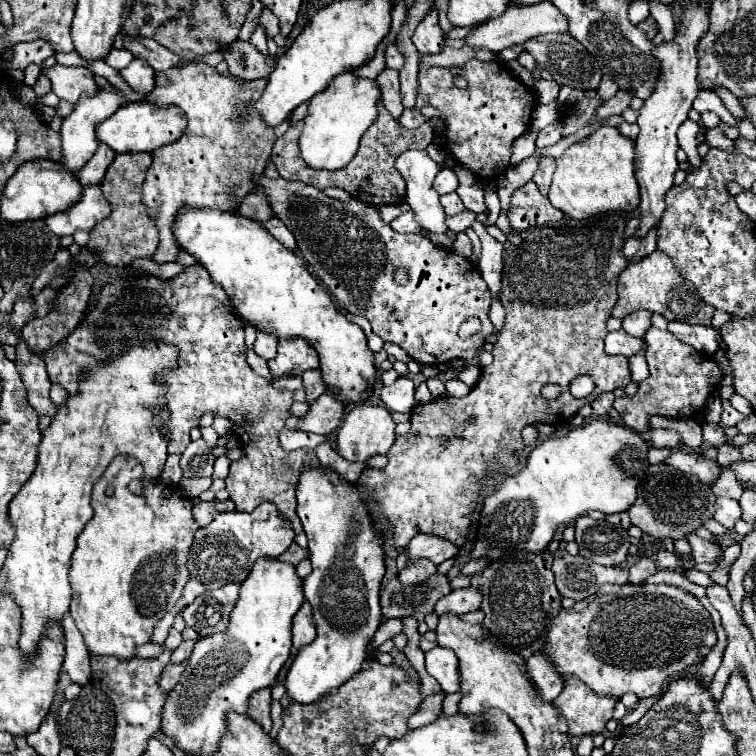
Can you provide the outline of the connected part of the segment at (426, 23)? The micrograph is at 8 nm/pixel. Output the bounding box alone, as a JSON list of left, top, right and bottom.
[412,9,444,55]

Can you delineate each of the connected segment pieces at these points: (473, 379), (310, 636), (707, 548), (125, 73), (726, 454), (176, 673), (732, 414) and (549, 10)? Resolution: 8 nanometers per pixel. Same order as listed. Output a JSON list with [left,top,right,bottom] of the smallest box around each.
[[458,365,480,387],[292,601,316,649],[688,535,722,563],[120,57,154,93],[716,445,742,467],[158,659,188,693],[720,399,745,426],[466,1,568,53]]

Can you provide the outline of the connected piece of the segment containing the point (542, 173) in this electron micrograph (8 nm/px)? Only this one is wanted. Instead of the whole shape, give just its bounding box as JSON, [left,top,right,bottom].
[532,157,556,195]

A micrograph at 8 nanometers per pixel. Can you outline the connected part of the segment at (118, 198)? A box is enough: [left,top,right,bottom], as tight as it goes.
[88,153,158,267]

